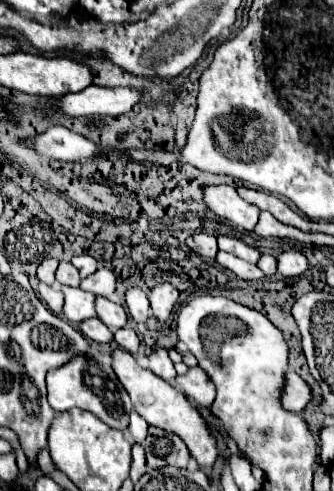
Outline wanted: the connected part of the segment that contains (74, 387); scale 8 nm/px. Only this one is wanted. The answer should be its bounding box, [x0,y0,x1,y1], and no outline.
[46,348,132,430]

